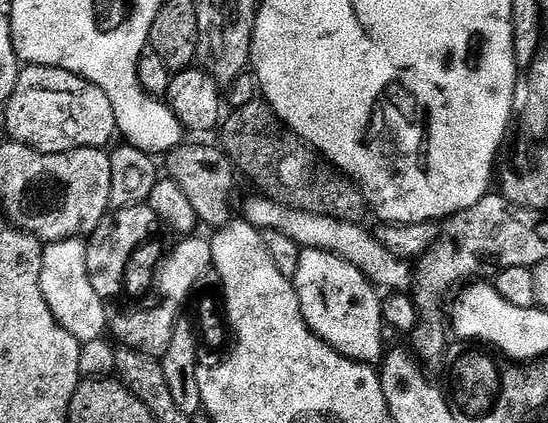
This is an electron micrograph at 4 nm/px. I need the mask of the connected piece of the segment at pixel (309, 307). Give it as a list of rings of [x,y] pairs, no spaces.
[[[302,249],[299,265],[291,280],[294,289],[297,290],[305,324],[322,341],[327,342],[332,349],[342,357],[349,358],[350,361],[377,363],[383,357],[383,352],[381,353],[382,302],[373,298],[372,288],[353,289],[357,285],[358,277],[354,269],[350,261],[344,261],[336,253],[329,253],[325,249]]]

